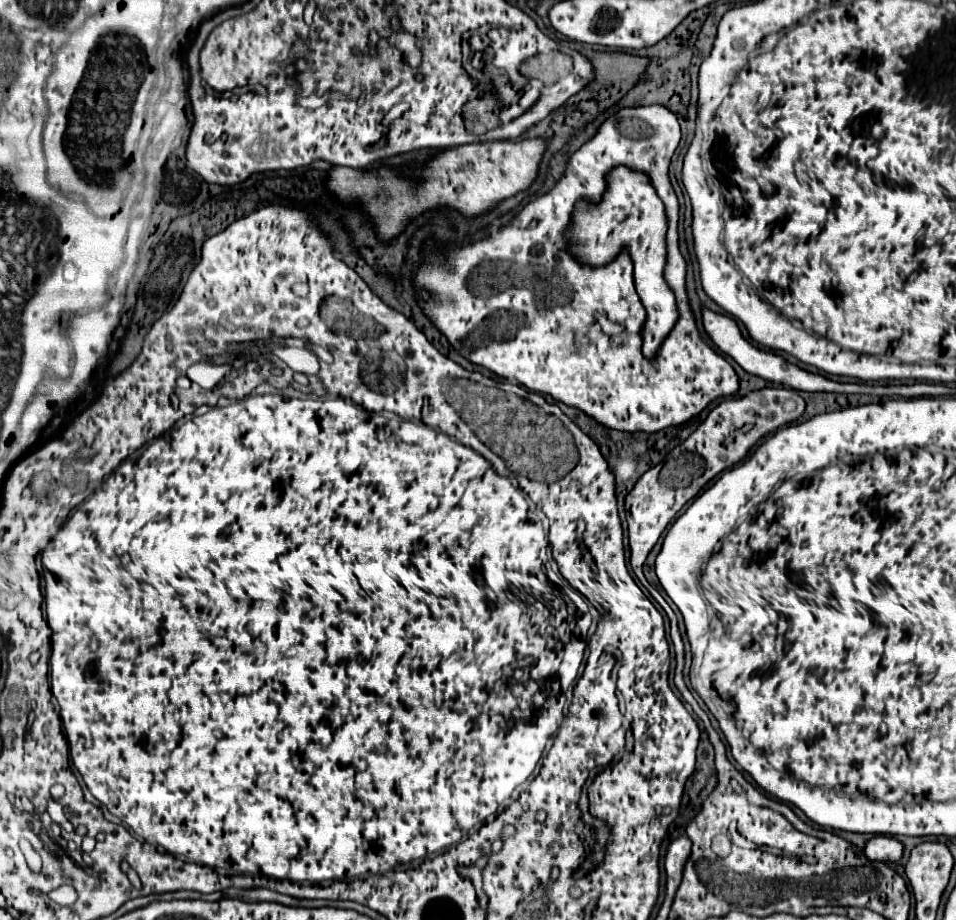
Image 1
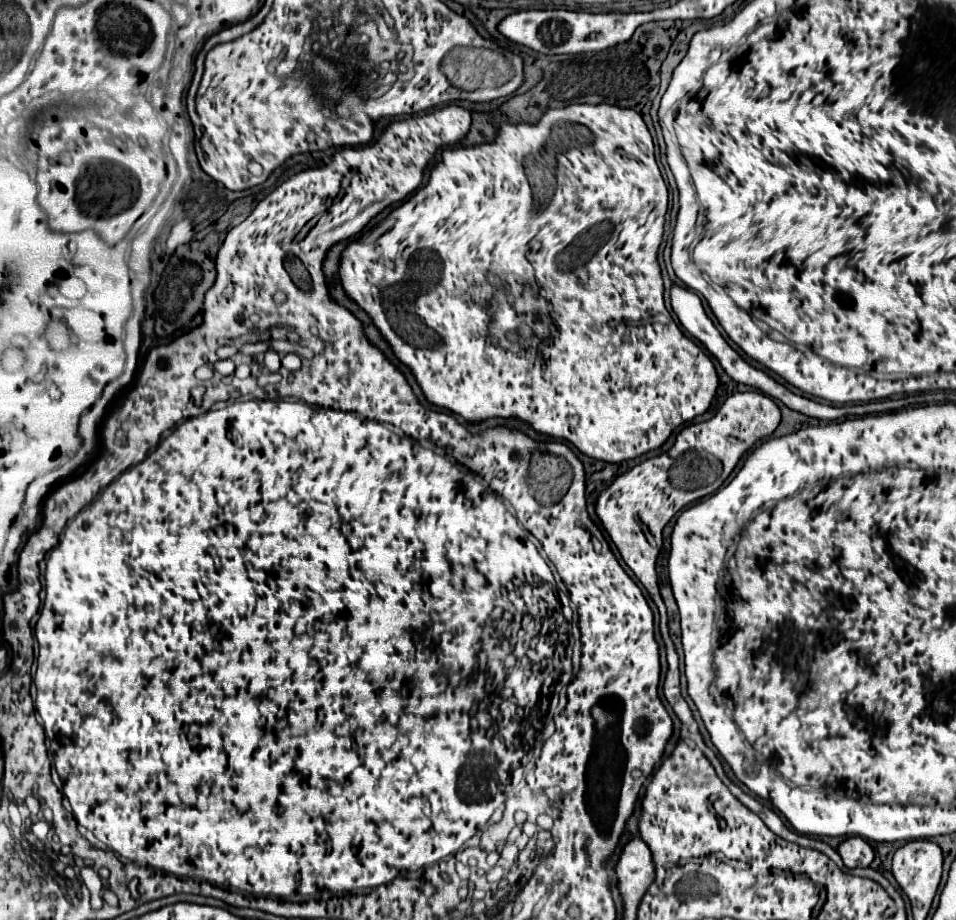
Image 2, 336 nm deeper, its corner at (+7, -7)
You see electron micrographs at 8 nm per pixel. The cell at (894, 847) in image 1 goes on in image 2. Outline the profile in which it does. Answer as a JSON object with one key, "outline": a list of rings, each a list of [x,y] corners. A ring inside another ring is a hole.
{"outline":[[[852,836],[846,838],[840,846],[838,846],[838,854],[842,856],[846,868],[866,868],[872,864],[874,860],[874,850],[870,848],[870,844],[860,838],[860,836]]]}

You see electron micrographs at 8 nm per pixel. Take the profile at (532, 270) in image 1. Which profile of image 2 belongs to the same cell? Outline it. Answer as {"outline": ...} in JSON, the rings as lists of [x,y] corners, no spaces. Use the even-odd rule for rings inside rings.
{"outline":[[[572,104],[566,108],[550,108],[538,124],[502,126],[496,140],[490,144],[444,150],[442,160],[430,172],[428,184],[390,214],[390,218],[396,218],[396,224],[376,244],[366,244],[362,240],[352,240],[348,244],[340,260],[340,280],[346,294],[372,316],[374,324],[392,346],[396,358],[412,368],[428,402],[440,408],[448,408],[466,418],[468,422],[486,420],[490,416],[516,416],[524,422],[530,422],[538,432],[572,442],[582,454],[590,458],[604,462],[624,462],[654,448],[660,448],[670,438],[674,428],[704,414],[718,388],[718,374],[712,360],[702,352],[700,346],[696,346],[682,334],[682,330],[676,326],[664,306],[664,284],[658,266],[658,248],[664,234],[666,212],[668,188],[654,158],[652,136],[638,112],[610,104]],[[548,154],[554,156],[554,164],[546,164]],[[548,170],[550,178],[544,176],[548,174]],[[568,224],[574,224],[574,232],[568,232]],[[532,240],[540,240],[540,250],[532,250],[528,246]],[[482,250],[488,250],[488,258],[482,254]],[[499,278],[504,282],[504,288],[500,288],[502,282]],[[498,290],[506,292],[507,295],[510,292],[514,296],[521,296],[514,300],[516,312],[514,309],[498,310]],[[532,311],[542,317],[540,331],[534,331],[536,316]],[[516,313],[522,315],[518,328]],[[549,324],[554,326],[552,336],[548,332]],[[511,330],[512,332],[508,332]],[[508,340],[522,340],[522,348],[521,345],[510,345]]]}

